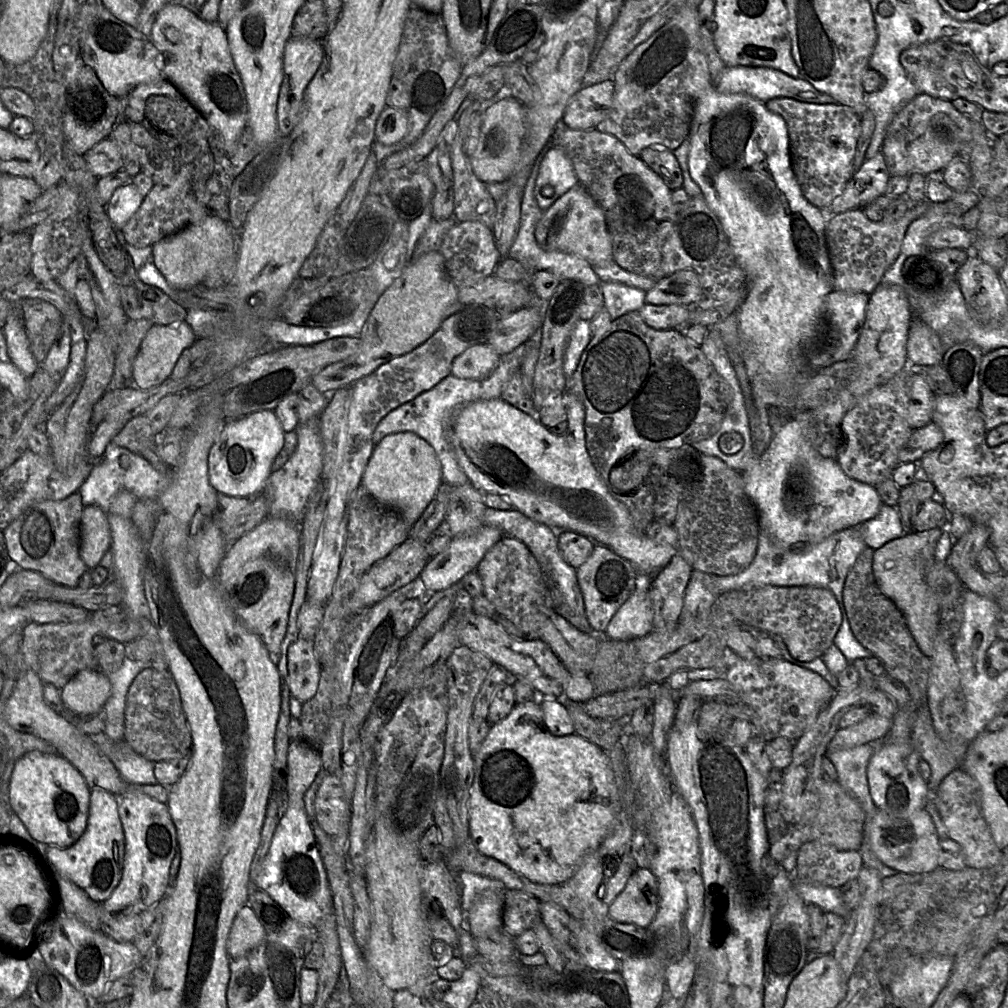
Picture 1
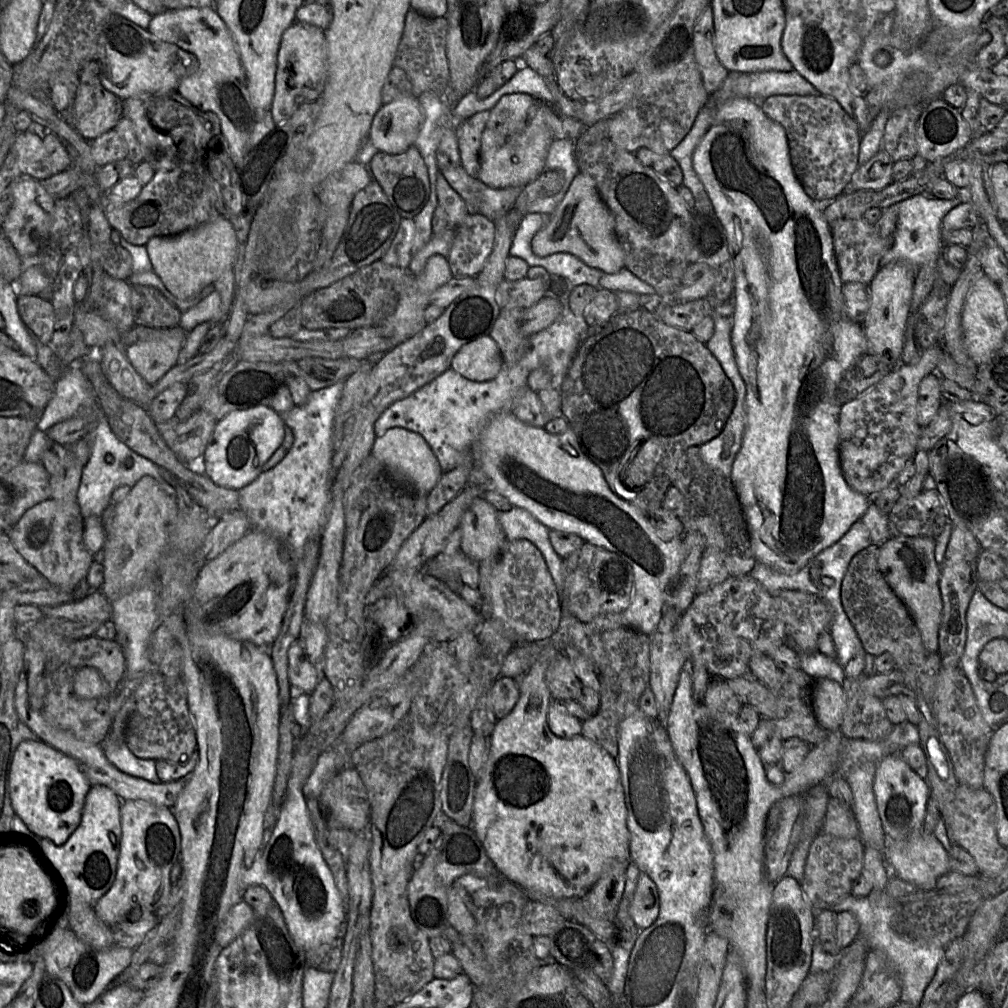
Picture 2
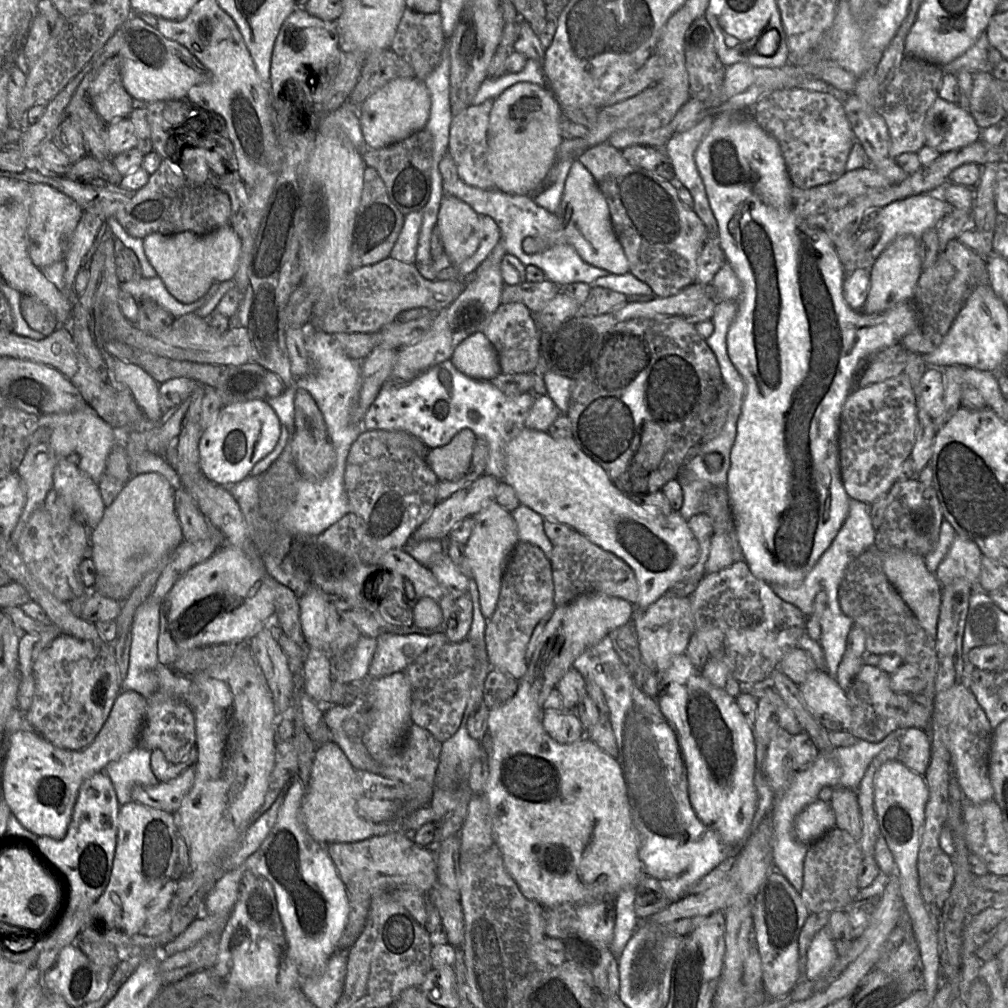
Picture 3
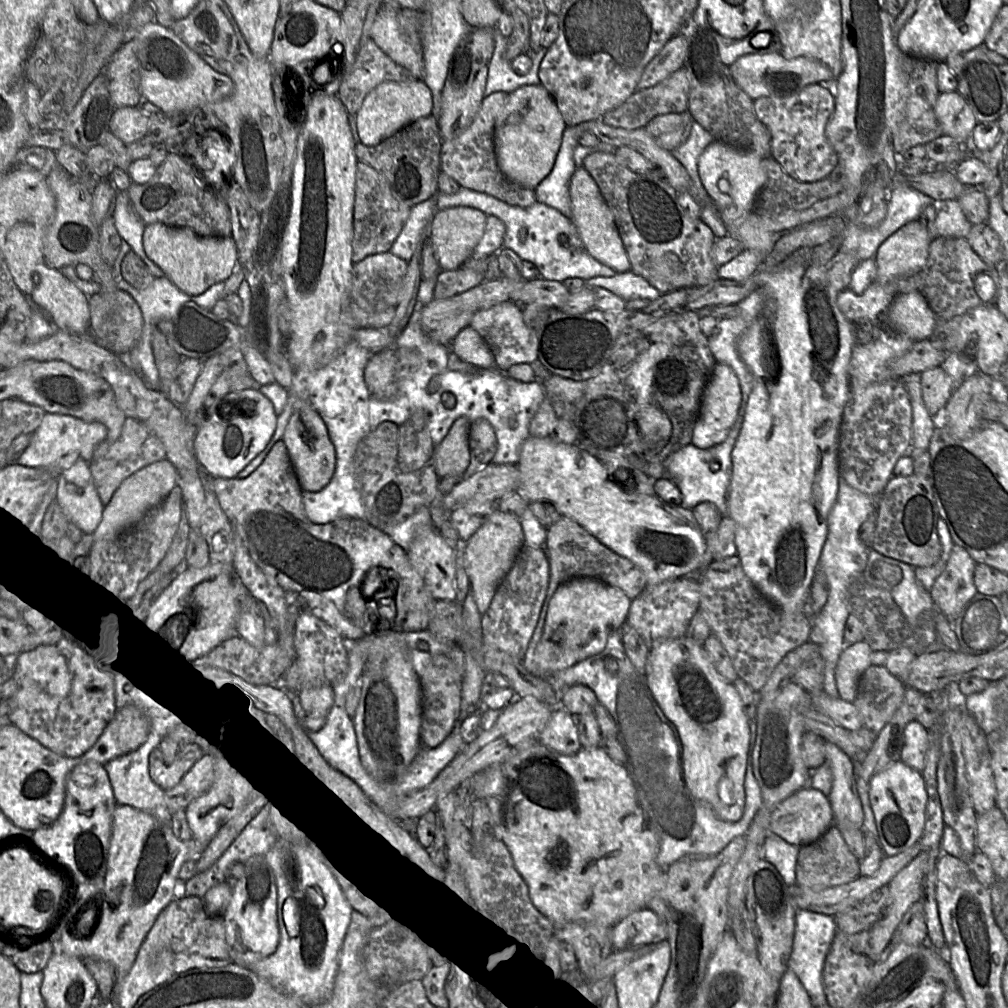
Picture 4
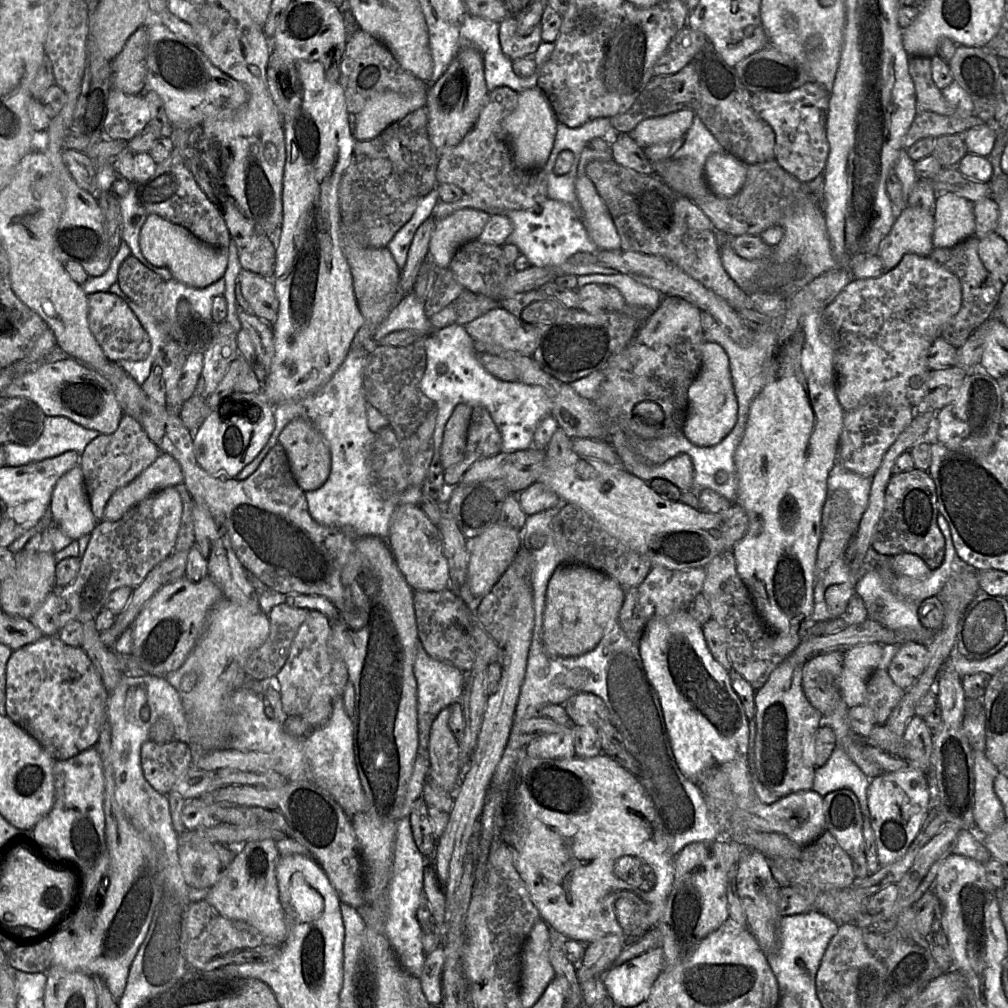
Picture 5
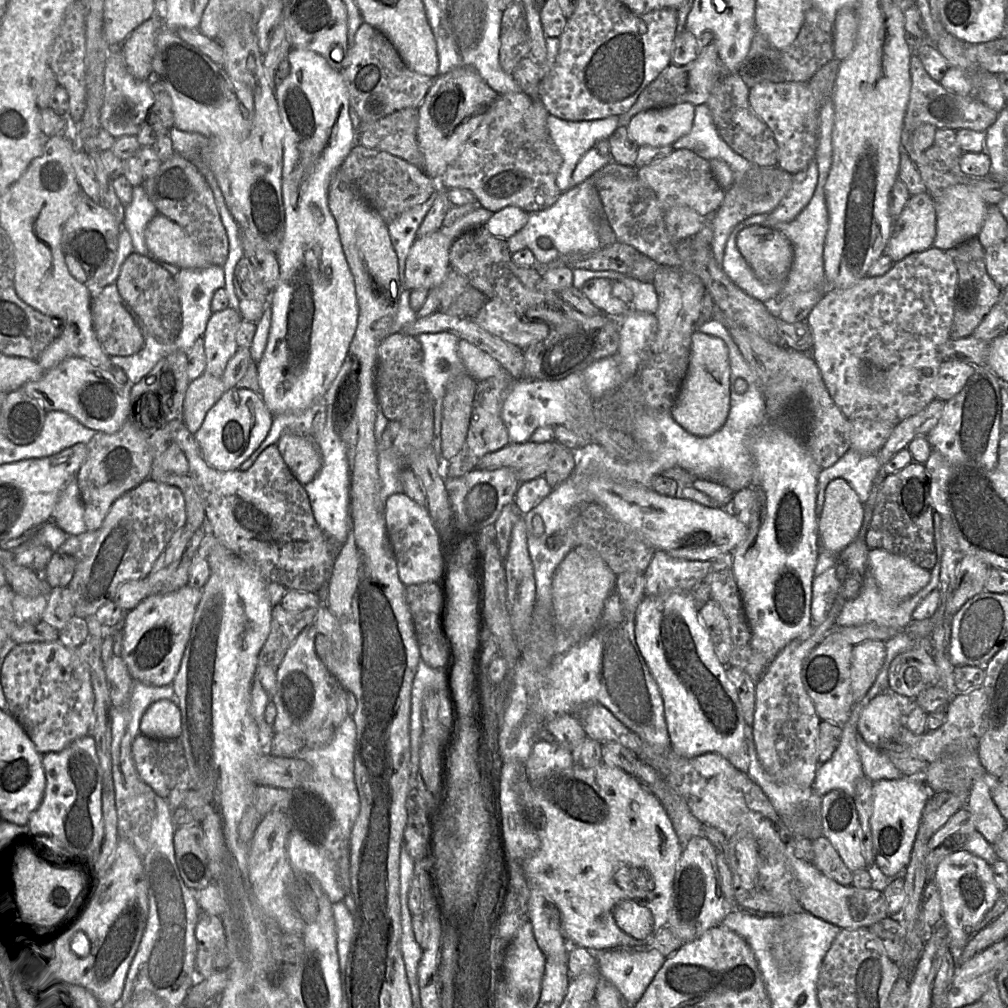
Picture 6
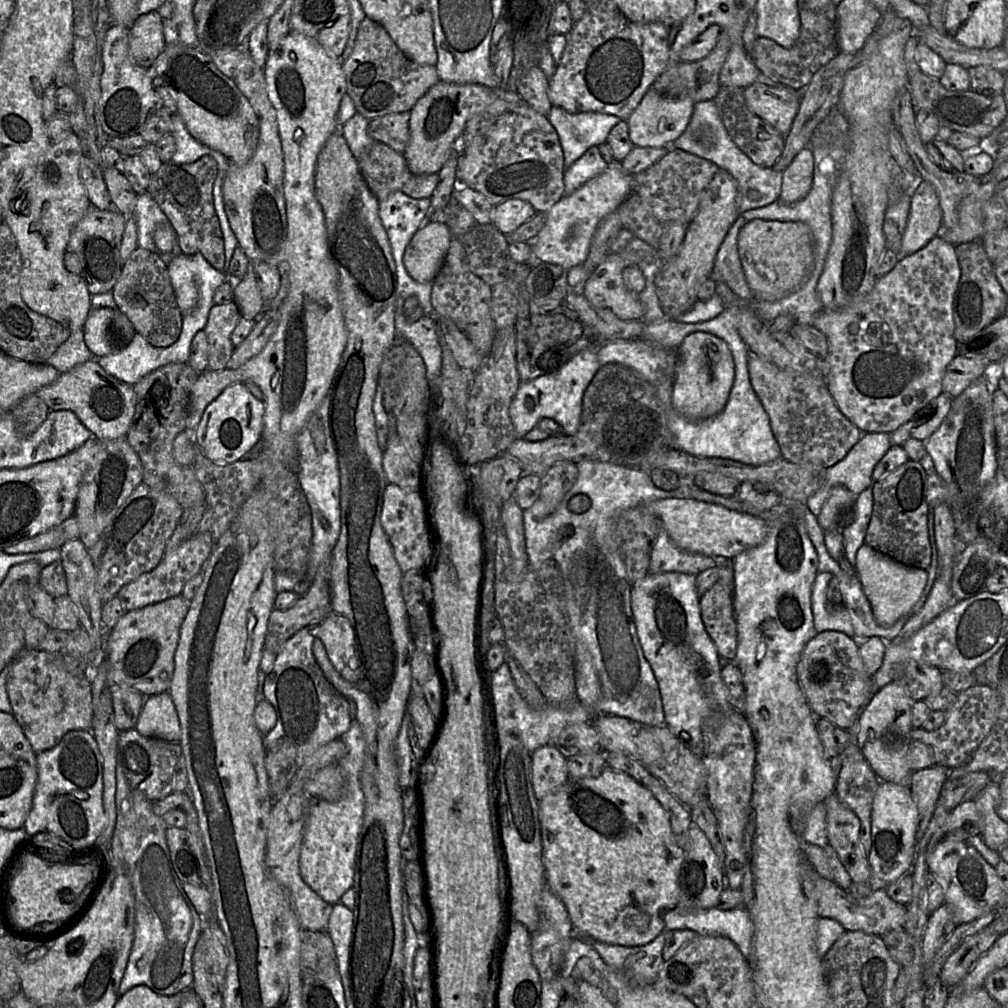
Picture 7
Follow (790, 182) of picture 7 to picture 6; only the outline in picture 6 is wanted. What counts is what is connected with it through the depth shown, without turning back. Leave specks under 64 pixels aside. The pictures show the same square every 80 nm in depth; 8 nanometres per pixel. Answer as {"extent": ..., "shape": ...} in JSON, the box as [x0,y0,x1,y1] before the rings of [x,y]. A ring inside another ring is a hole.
{"extent":[770,161,818,222],"shape":[[[814,161],[809,163],[807,168],[801,172],[792,175],[792,184],[779,205],[770,214],[774,219],[780,222],[792,221],[809,203],[816,188],[818,179],[818,169]]]}

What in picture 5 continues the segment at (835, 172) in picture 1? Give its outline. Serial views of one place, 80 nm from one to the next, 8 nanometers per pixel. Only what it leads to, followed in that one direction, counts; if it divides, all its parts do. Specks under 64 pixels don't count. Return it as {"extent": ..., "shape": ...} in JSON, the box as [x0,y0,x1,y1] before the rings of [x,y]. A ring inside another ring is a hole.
{"extent":[750,81,830,183],"shape":[[[811,81],[790,92],[755,92],[750,98],[755,114],[766,122],[775,134],[774,159],[777,163],[802,183],[821,176],[829,152],[826,117],[830,93]]]}

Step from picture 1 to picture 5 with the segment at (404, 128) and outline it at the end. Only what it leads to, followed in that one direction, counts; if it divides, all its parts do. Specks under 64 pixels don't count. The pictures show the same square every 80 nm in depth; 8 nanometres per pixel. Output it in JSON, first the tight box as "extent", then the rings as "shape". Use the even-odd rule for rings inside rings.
{"extent":[356,91,427,140],"shape":[[[386,91],[372,96],[363,110],[356,114],[356,140],[371,140],[388,126],[408,114],[425,108],[427,92],[400,94]]]}

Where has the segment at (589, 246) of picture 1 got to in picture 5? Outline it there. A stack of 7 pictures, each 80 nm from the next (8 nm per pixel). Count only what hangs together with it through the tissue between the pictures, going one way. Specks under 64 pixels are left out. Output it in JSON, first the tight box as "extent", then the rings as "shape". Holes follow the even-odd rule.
{"extent":[575,174,621,249],"shape":[[[585,174],[575,179],[580,216],[590,239],[598,249],[621,249],[621,241],[608,208],[591,179]]]}

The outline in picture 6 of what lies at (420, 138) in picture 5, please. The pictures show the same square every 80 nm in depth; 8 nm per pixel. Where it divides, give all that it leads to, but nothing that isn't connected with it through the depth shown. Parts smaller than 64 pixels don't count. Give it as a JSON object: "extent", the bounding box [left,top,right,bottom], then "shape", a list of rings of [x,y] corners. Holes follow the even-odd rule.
{"extent":[356,108,424,169],"shape":[[[406,108],[373,123],[361,123],[356,130],[356,144],[387,152],[422,169],[424,157],[417,141],[418,122],[418,108]]]}

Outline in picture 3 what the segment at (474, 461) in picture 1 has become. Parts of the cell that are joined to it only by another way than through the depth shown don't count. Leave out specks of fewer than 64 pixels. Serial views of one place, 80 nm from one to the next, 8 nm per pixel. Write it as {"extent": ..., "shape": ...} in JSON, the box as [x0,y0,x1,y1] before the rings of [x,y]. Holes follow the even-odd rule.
{"extent":[501,428,699,610],"shape":[[[525,428],[505,449],[505,475],[501,482],[510,485],[520,502],[544,519],[565,524],[584,535],[591,543],[625,561],[633,570],[638,583],[634,607],[644,610],[678,582],[696,562],[699,546],[688,522],[677,511],[664,515],[655,508],[636,503],[620,492],[605,470],[582,452],[573,436],[553,438],[548,432]]]}

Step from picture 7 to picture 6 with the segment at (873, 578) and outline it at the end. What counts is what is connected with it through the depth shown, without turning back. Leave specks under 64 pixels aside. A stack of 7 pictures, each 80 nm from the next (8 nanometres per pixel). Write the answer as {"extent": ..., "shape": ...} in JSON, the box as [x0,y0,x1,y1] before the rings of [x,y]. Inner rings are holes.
{"extent":[867,549,930,599],"shape":[[[869,549],[867,556],[868,570],[886,598],[906,599],[930,581],[930,571],[907,557],[883,549]]]}

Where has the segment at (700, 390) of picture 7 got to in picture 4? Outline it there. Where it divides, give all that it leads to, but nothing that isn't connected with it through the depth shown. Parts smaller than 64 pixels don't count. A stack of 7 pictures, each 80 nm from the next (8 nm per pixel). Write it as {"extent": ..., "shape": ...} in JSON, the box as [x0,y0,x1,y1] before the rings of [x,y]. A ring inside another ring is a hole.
{"extent":[691,363,741,449],"shape":[[[716,363],[702,394],[691,444],[700,449],[708,449],[722,443],[737,419],[740,403],[741,390],[734,371],[726,364]]]}

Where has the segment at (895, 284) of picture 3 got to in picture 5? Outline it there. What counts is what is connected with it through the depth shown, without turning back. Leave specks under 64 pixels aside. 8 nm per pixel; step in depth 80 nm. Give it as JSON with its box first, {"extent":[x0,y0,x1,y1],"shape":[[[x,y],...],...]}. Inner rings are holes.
{"extent":[878,205,934,272],"shape":[[[906,205],[881,242],[878,256],[885,272],[895,268],[906,254],[929,256],[933,250],[934,214]]]}

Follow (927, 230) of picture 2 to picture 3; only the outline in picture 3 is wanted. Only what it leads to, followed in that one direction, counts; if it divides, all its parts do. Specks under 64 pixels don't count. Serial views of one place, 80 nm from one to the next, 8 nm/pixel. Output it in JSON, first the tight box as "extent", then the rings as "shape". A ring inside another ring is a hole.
{"extent":[860,193,952,258],"shape":[[[924,193],[894,201],[889,205],[879,208],[880,212],[873,222],[861,223],[860,229],[877,227],[880,230],[880,237],[877,243],[870,249],[871,256],[877,258],[895,239],[900,236],[911,235],[921,240],[924,232],[936,228],[943,216],[949,213],[952,205],[942,199],[936,193]]]}

